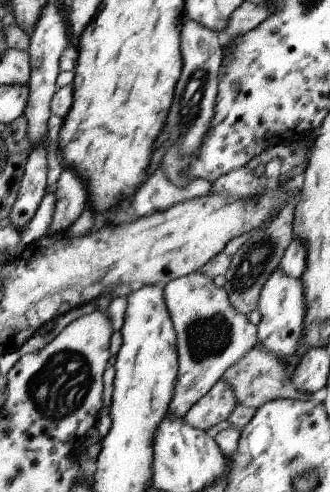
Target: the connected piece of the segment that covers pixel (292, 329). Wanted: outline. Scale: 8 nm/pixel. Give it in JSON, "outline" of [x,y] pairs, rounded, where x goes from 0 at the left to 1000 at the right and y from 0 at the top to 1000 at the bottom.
{"outline":[[[842,545],[806,571],[785,602],[779,628],[791,648],[779,659],[785,705],[824,717],[848,732],[867,734],[906,707],[915,687],[924,644],[921,583],[912,567],[885,565]]]}

